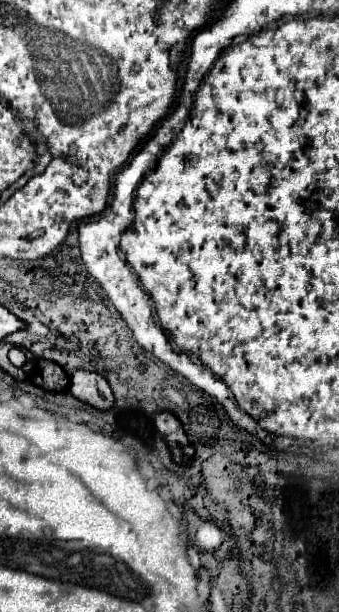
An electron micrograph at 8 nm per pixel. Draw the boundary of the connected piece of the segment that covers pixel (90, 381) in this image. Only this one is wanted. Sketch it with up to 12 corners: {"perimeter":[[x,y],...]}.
{"perimeter":[[72,372],[70,392],[98,410],[114,402],[106,378]]}

